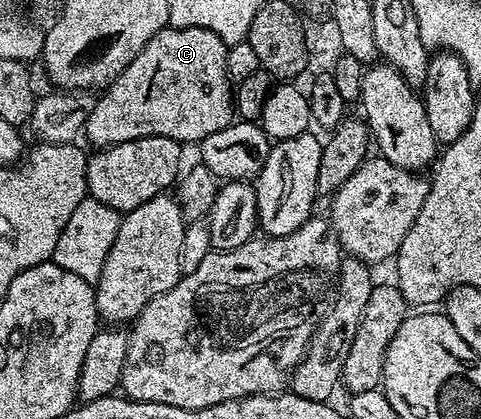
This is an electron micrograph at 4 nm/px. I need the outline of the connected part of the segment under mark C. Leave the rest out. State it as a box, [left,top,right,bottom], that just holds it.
[84,26,236,149]

